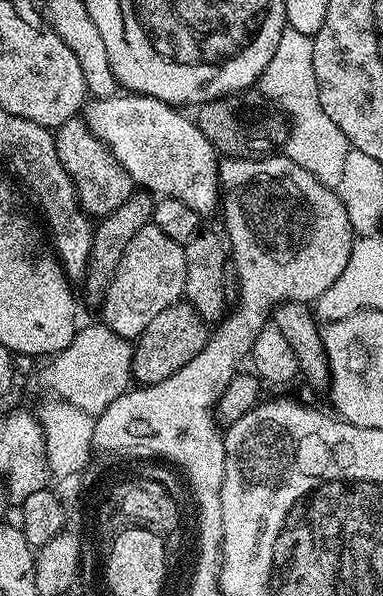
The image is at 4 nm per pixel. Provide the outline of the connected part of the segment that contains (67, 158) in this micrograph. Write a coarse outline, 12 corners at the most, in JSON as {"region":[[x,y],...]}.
{"region":[[84,116],[55,130],[55,151],[90,218],[135,191]]}

